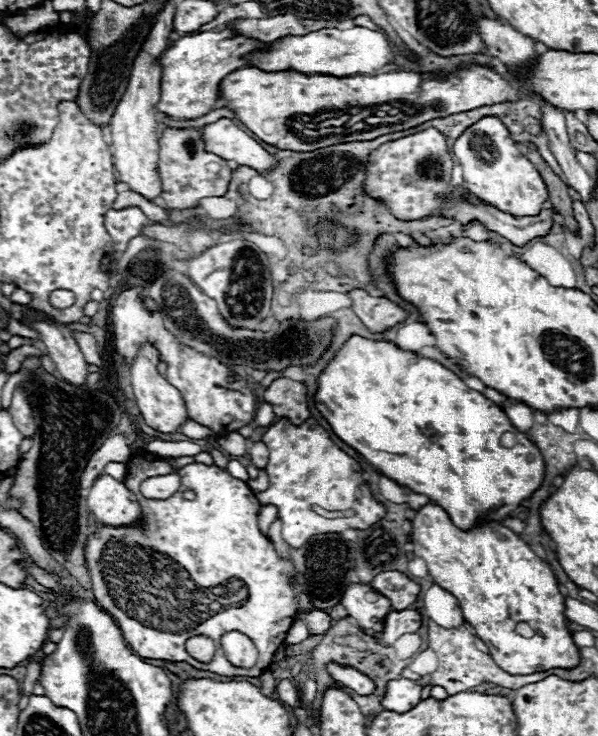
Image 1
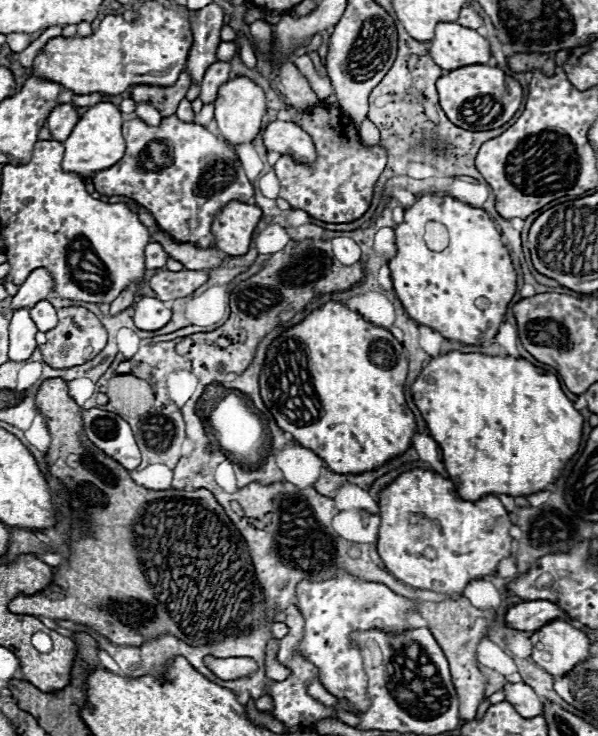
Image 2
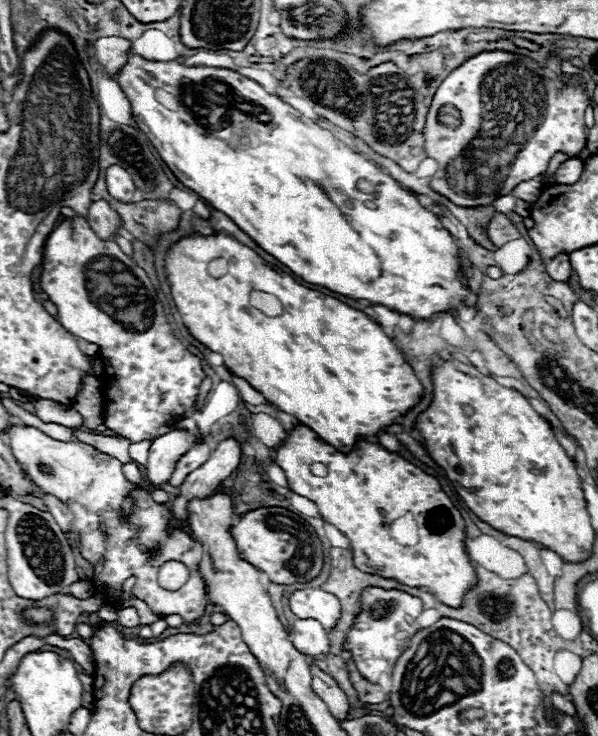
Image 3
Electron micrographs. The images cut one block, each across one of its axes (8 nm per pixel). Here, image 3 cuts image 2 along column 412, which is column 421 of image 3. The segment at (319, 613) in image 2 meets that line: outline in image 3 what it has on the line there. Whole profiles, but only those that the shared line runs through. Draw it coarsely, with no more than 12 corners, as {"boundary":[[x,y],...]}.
{"boundary":[[368,588],[344,646],[378,682],[418,630],[422,600]]}

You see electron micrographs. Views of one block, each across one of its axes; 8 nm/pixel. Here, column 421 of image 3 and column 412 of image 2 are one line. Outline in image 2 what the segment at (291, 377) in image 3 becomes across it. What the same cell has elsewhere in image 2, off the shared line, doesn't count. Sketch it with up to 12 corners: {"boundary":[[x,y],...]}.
{"boundary":[[512,356],[430,358],[410,386],[464,500],[528,496],[582,414]]}

